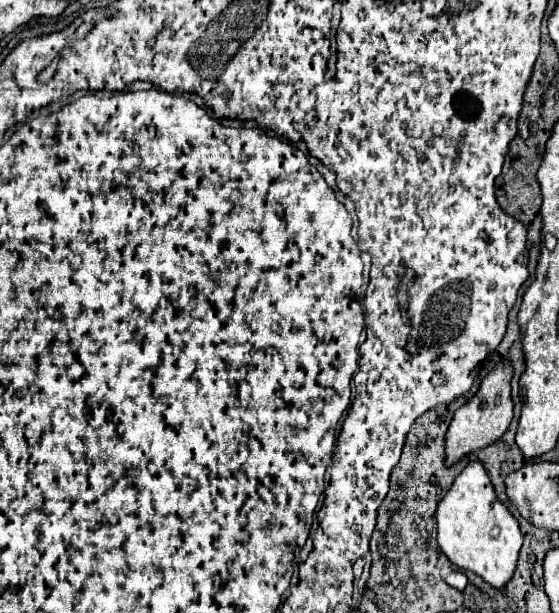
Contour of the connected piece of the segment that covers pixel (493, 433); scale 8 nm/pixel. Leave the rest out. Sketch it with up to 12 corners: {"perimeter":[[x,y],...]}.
{"perimeter":[[497,365],[455,413],[445,465],[509,429],[513,369]]}

